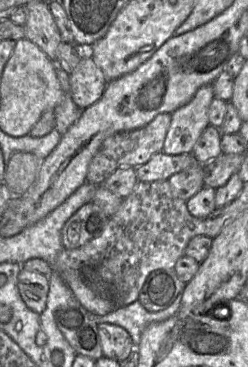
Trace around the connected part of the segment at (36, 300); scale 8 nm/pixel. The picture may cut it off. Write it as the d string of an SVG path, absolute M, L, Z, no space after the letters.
M21 269L18 276L21 297L29 309L41 313L46 309L49 277L38 272Z

